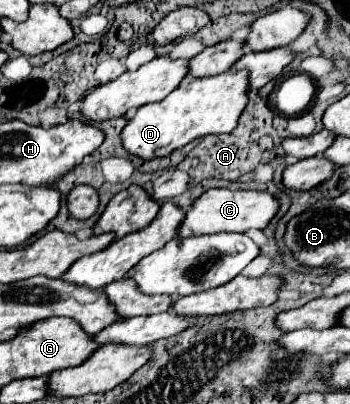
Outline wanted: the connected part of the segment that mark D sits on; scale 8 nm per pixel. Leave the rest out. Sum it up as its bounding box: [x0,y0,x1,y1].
[121,70,249,160]

